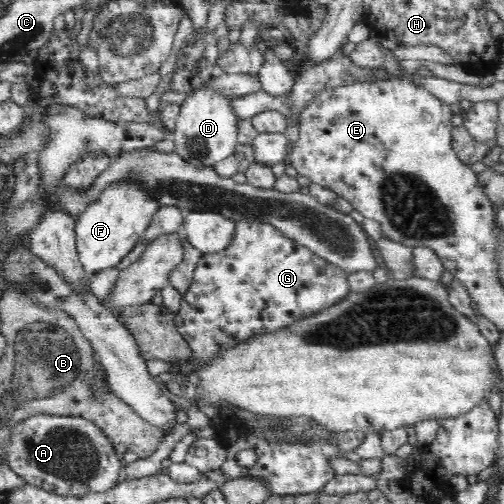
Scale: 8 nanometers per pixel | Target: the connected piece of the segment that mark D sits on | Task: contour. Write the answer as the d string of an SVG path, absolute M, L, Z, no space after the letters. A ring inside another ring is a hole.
M204 86L188 95L182 102L171 138L175 142L176 154L184 161L201 169L212 167L234 154L236 144L239 143L237 141L239 131L236 125L239 118L232 113L232 107L228 102L230 102L228 97L210 91Z

